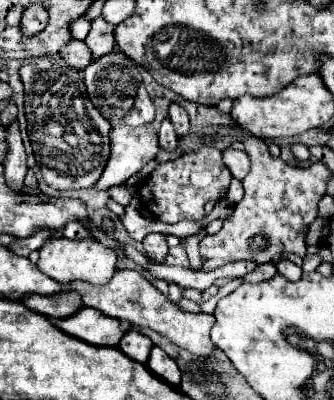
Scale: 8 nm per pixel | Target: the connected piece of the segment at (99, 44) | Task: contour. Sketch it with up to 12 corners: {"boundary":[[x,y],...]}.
{"boundary":[[93,20],[85,44],[93,58],[113,52],[115,26]]}

